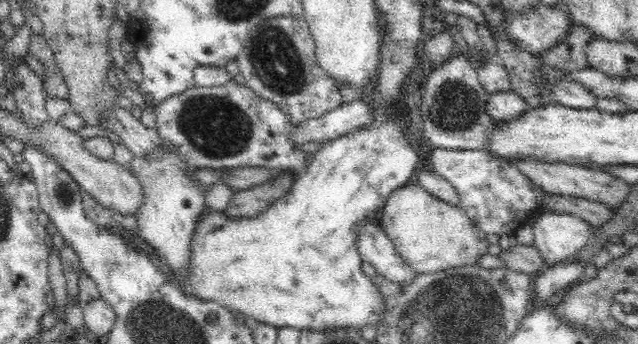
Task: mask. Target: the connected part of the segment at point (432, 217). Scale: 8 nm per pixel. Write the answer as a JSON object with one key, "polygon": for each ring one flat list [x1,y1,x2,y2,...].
{"polygon":[[417,181,396,189,386,199,377,220,396,252,419,274,477,263,478,256,486,254,489,246,485,233,472,225,459,206,436,199]]}

